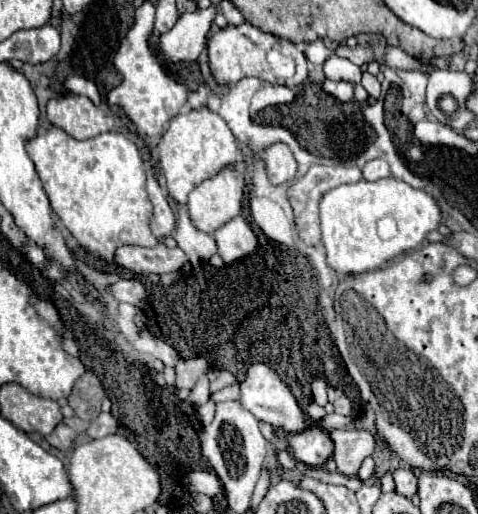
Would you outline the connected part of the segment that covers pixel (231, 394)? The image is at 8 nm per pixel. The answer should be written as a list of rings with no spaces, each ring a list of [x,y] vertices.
[[[235,381],[233,385],[221,389],[221,391],[215,393],[213,397],[215,397],[215,401],[221,401],[221,399],[239,399],[239,383]]]

